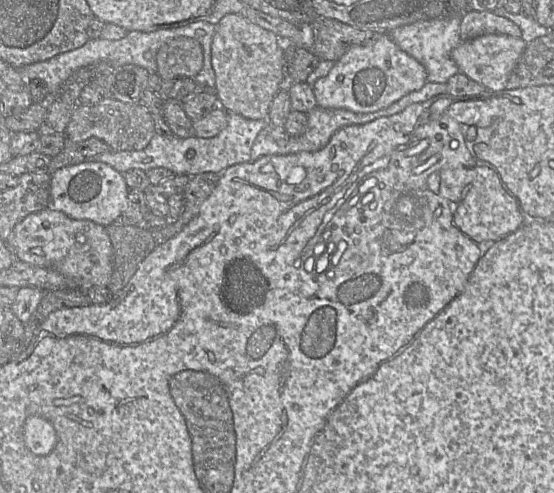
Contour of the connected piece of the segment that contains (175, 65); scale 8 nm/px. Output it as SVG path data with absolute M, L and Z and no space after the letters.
M178 37L164 43L156 55L157 73L171 80L194 78L203 67L203 48L194 38Z

